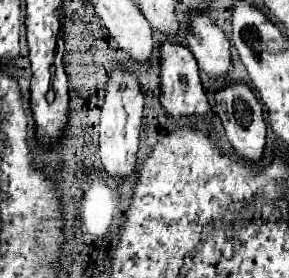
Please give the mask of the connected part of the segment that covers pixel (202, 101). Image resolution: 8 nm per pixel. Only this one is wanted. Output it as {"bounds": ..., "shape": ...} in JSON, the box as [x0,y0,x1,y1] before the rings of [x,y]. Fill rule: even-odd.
{"bounds":[159,41,211,119],"shape":[[[163,41],[159,67],[161,67],[161,81],[159,81],[161,97],[159,99],[169,115],[173,115],[175,119],[179,119],[183,115],[195,115],[195,113],[203,115],[203,117],[211,117],[211,107],[209,107],[205,91],[201,87],[197,61],[185,45],[181,45],[179,41]]]}

